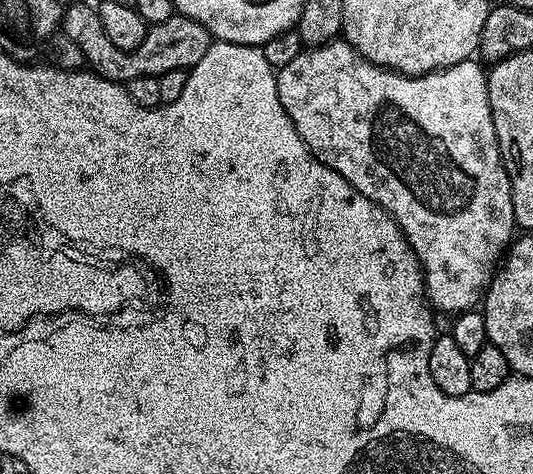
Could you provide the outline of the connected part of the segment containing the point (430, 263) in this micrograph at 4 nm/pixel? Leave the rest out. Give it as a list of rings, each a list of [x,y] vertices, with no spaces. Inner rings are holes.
[[[336,39],[316,49],[304,48],[303,52],[297,55],[297,59],[293,59],[293,63],[288,63],[284,69],[278,70],[275,79],[281,107],[289,115],[301,139],[320,161],[325,162],[333,171],[337,171],[341,179],[357,187],[361,195],[373,199],[373,203],[380,205],[398,223],[399,230],[407,236],[407,242],[411,244],[411,250],[419,260],[423,271],[425,297],[430,308],[435,311],[440,309],[443,313],[451,313],[450,315],[474,310],[484,300],[485,290],[517,229],[513,215],[511,180],[507,178],[507,167],[503,164],[502,155],[499,154],[499,140],[489,107],[487,73],[482,67],[484,68],[478,60],[472,59],[450,65],[442,71],[424,73],[421,77],[409,77],[405,73],[393,73],[390,69],[382,69],[380,65],[366,61],[348,41]]]

